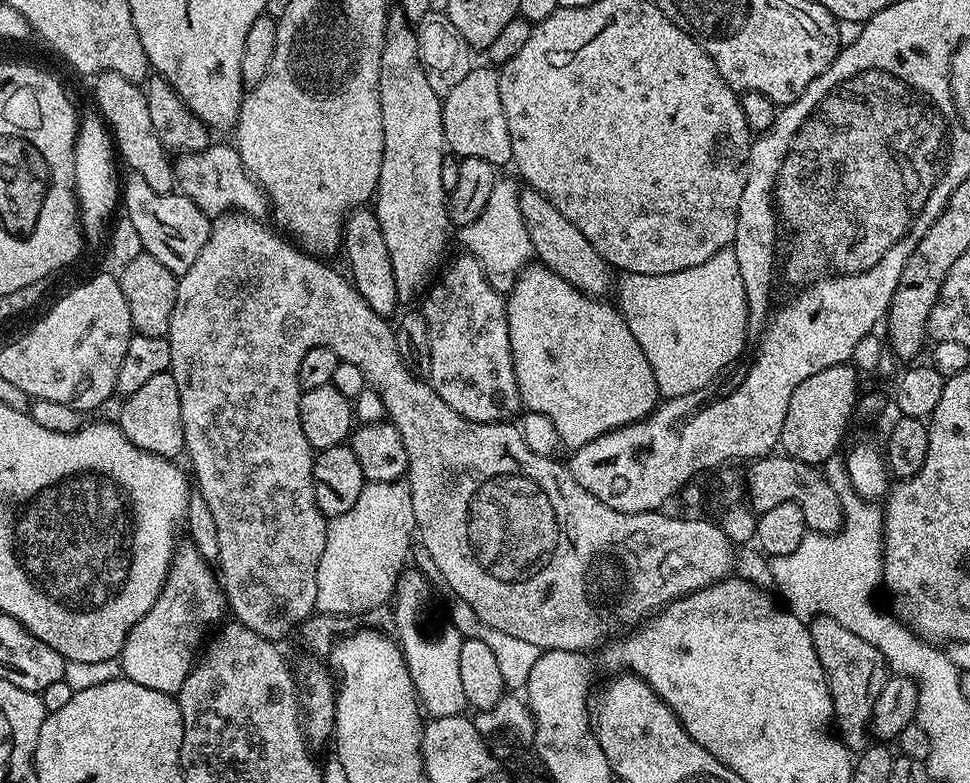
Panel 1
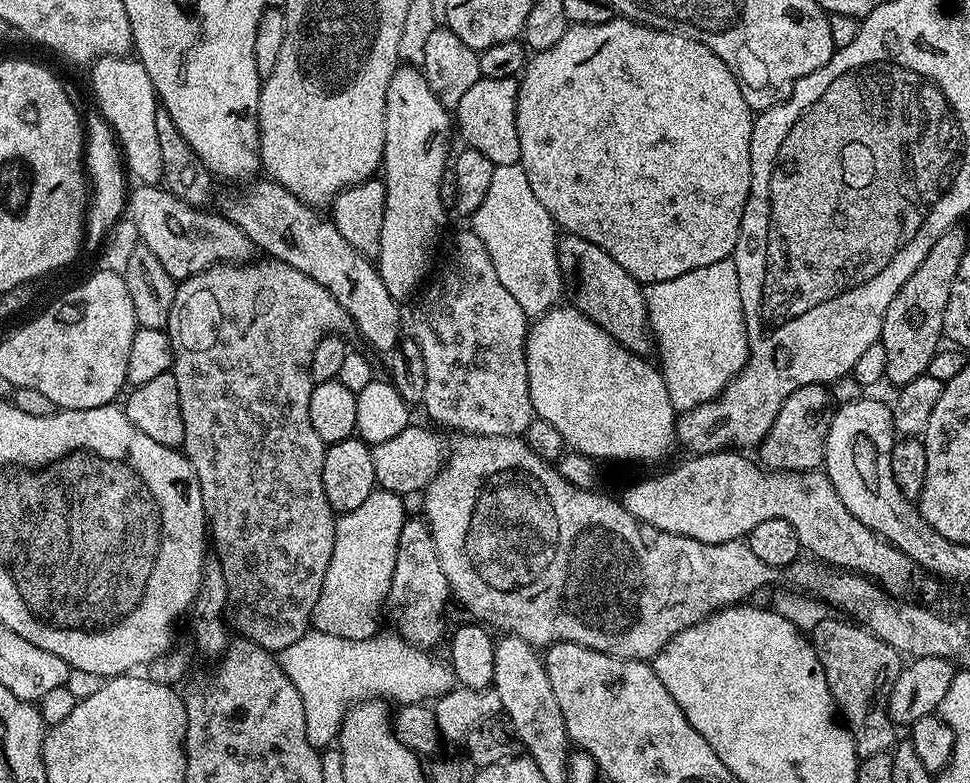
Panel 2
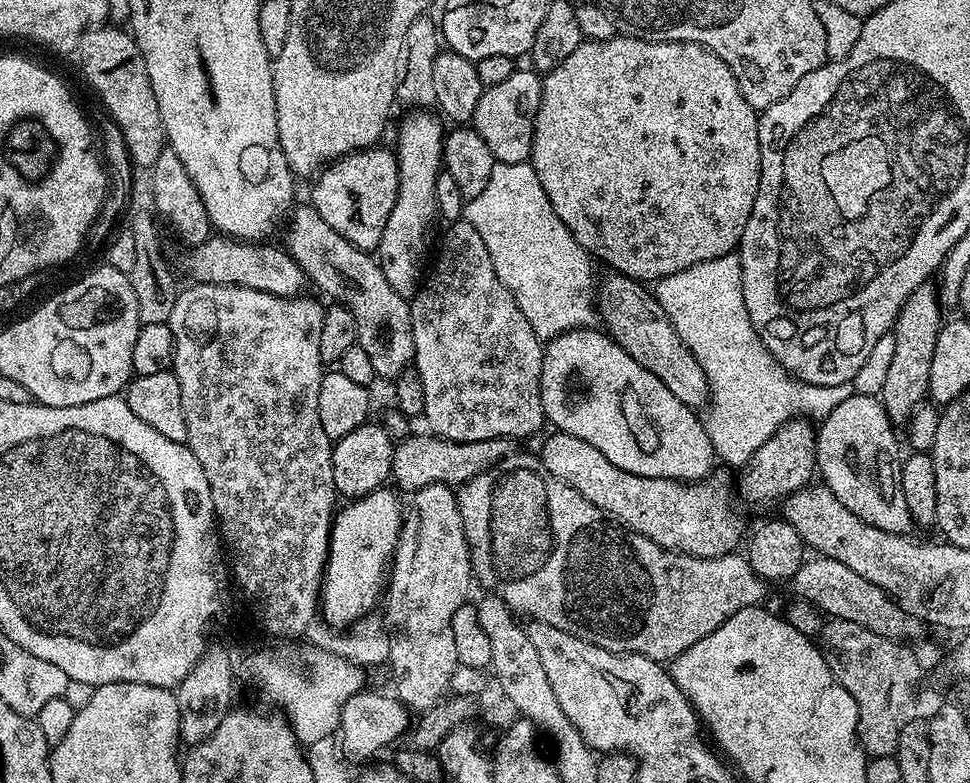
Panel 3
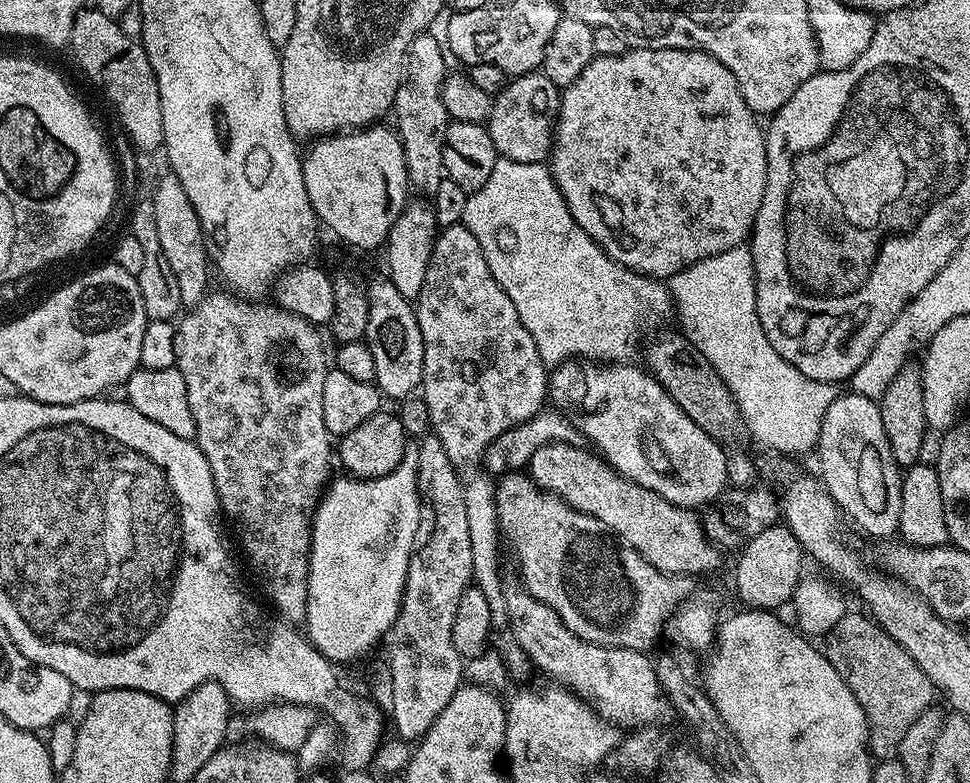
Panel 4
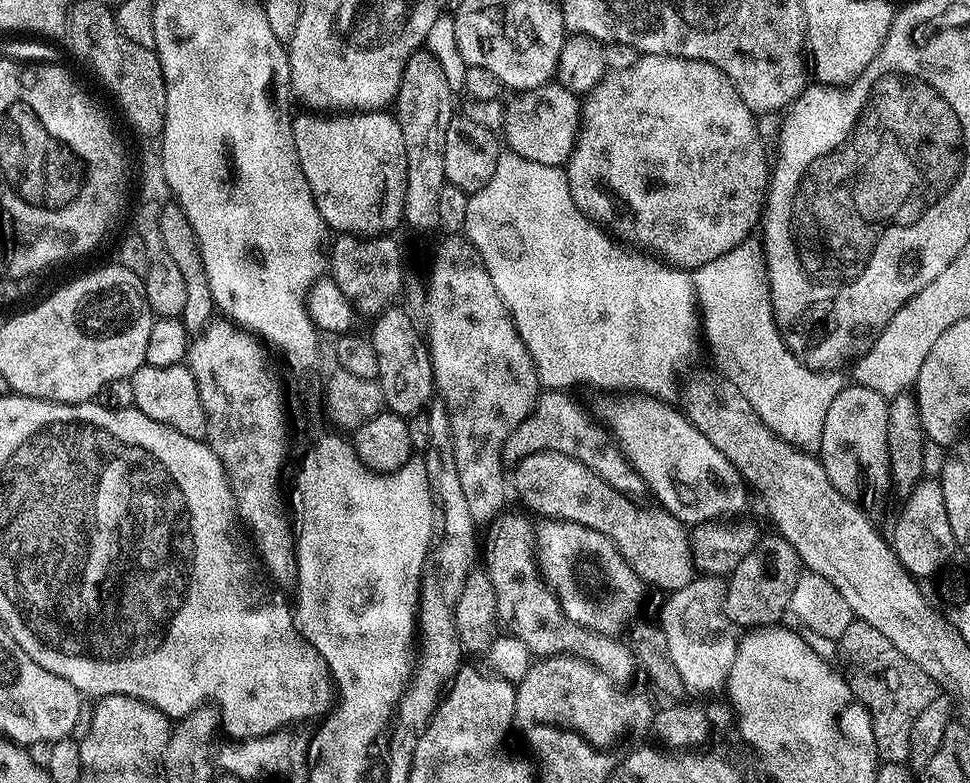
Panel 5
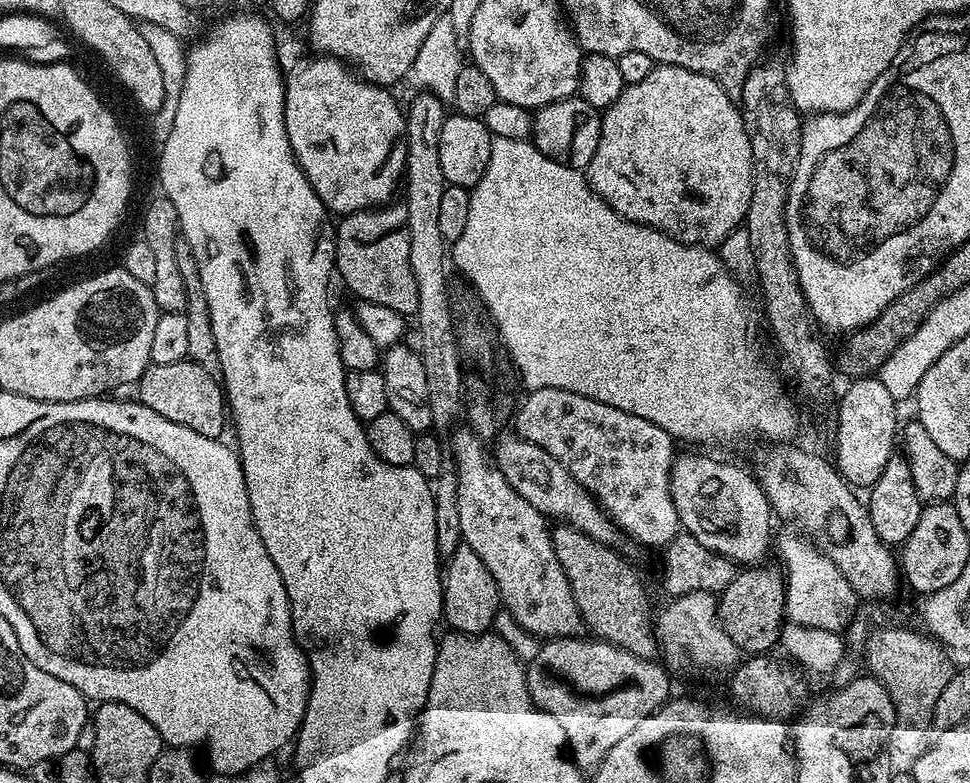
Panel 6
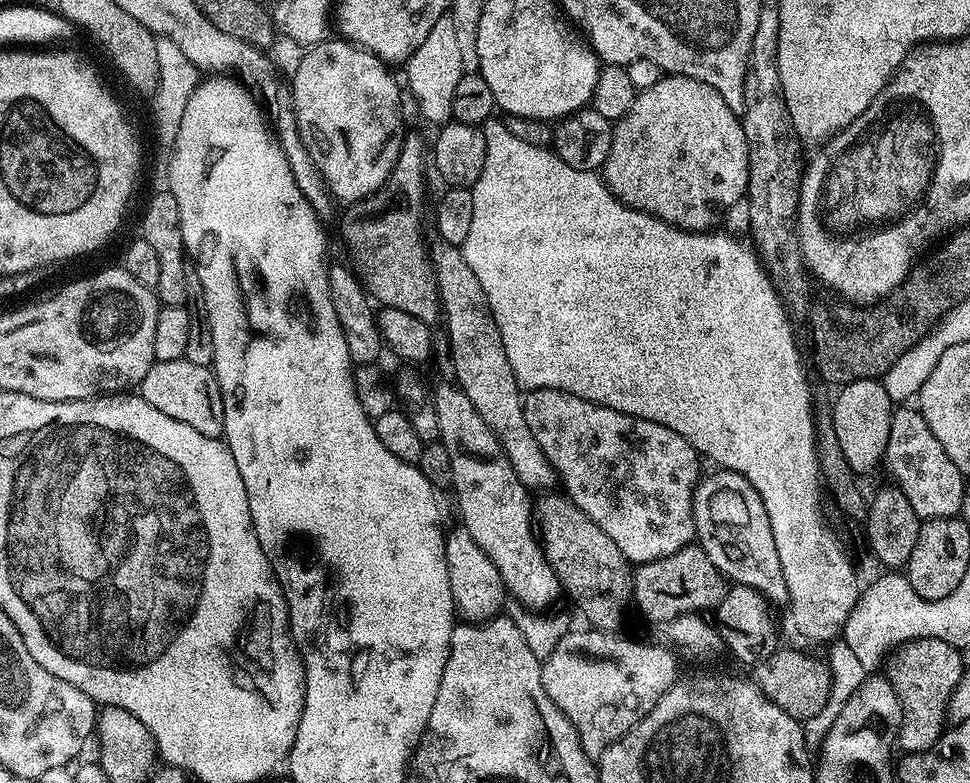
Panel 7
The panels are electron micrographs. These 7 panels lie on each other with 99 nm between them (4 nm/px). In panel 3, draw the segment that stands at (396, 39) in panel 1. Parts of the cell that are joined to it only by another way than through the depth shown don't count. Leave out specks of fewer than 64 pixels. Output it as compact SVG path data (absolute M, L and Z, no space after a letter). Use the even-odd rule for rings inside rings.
M428 110L409 112L412 113L401 122L394 143L398 162L398 202L394 202L394 210L390 210L390 222L386 222L386 230L382 230L378 249L378 263L386 274L386 282L390 282L396 293L405 298L411 298L420 291L426 272L424 255L428 252L428 227L438 220L434 182L442 170L446 135L439 115Z

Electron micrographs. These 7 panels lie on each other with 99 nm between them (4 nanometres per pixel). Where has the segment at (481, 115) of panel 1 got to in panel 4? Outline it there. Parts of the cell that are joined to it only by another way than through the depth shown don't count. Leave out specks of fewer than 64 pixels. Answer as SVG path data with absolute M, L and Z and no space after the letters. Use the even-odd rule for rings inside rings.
M540 70L527 72L525 76L509 79L505 83L504 89L496 93L486 121L497 157L523 164L544 164L549 159L560 93L561 89Z

